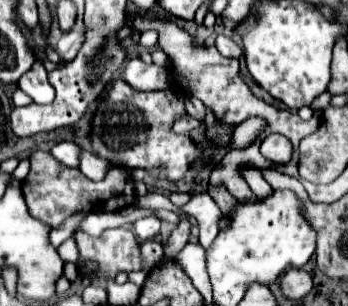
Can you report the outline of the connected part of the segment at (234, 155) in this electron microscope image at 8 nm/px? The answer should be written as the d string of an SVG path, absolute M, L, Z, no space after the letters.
M257 138L251 146L247 148L231 150L219 162L216 169L209 177L209 182L213 184L225 184L225 188L241 202L247 200L257 200L257 196L249 190L247 182L241 178L239 168L245 164L257 166L259 170L263 168L275 168L275 162L267 160L265 156L261 156L259 152L261 146L261 138Z

